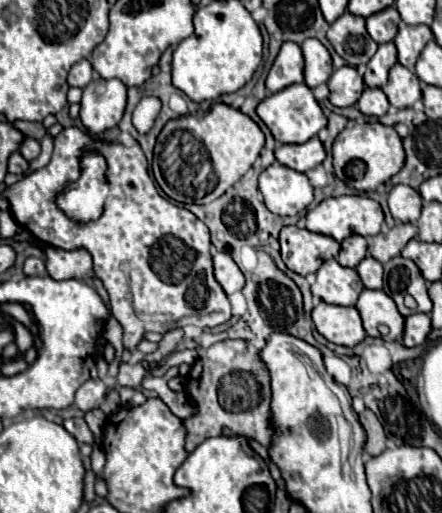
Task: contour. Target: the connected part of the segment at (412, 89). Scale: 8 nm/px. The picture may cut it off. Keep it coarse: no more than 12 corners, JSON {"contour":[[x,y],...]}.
{"contour":[[394,64],[384,88],[392,106],[412,108],[422,98],[412,70]]}

